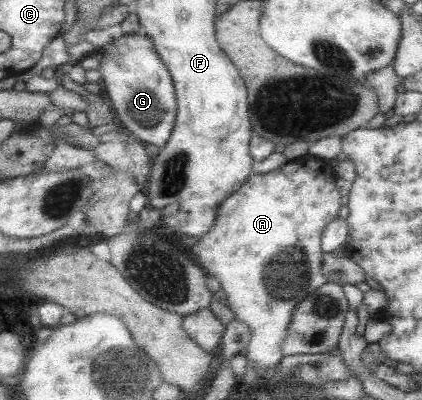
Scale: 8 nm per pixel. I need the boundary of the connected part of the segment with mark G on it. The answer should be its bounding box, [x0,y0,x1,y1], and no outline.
[95,33,176,149]

